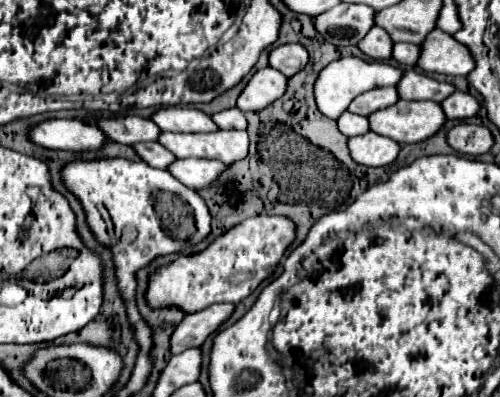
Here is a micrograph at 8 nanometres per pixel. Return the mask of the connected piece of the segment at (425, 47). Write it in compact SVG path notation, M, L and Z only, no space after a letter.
M434 29L422 43L422 55L418 59L418 67L426 73L462 75L446 71L472 71L476 67L476 61L472 61L472 53L466 45L458 43L452 35Z

